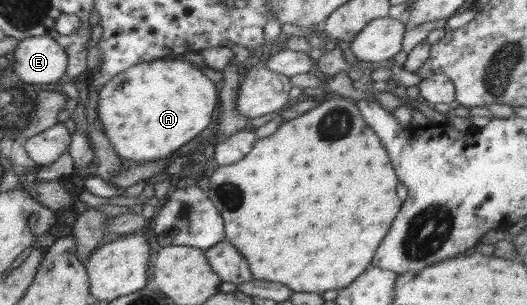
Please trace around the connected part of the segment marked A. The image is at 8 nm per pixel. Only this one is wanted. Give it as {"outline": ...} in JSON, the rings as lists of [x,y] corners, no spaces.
{"outline":[[[148,60],[115,75],[98,91],[95,109],[116,153],[135,164],[164,159],[204,131],[214,117],[219,90],[192,62]]]}

